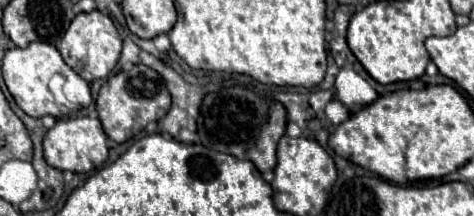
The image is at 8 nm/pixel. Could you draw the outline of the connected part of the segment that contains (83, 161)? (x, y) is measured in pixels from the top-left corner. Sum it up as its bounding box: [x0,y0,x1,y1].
[43,116,107,172]

